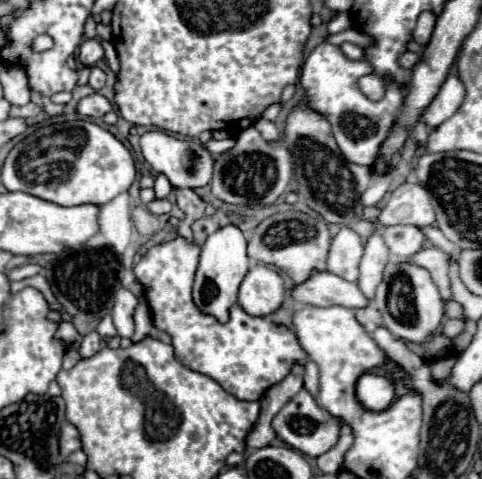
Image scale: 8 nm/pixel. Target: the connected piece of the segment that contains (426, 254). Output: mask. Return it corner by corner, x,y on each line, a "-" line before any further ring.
428,245
428,247
422,247
418,253
414,253
412,257
408,257
406,261
408,263
414,263
418,267
424,267
426,271
430,271
432,275
432,281
436,283
438,291
440,291
440,297
442,301
450,301
452,299
452,289
450,289
450,275
448,275
448,269
450,269
450,255
444,253
442,249
434,247
434,245

